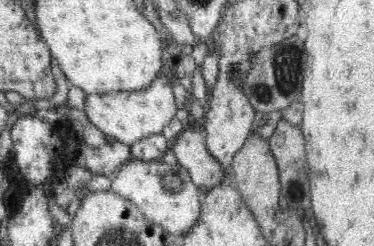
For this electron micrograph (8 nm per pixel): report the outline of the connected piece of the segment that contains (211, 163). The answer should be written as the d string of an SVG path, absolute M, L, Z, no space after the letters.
M186 127L175 140L171 141L170 147L174 150L177 162L190 173L197 187L214 188L222 184L224 169L222 163L206 150L204 130L197 131Z

